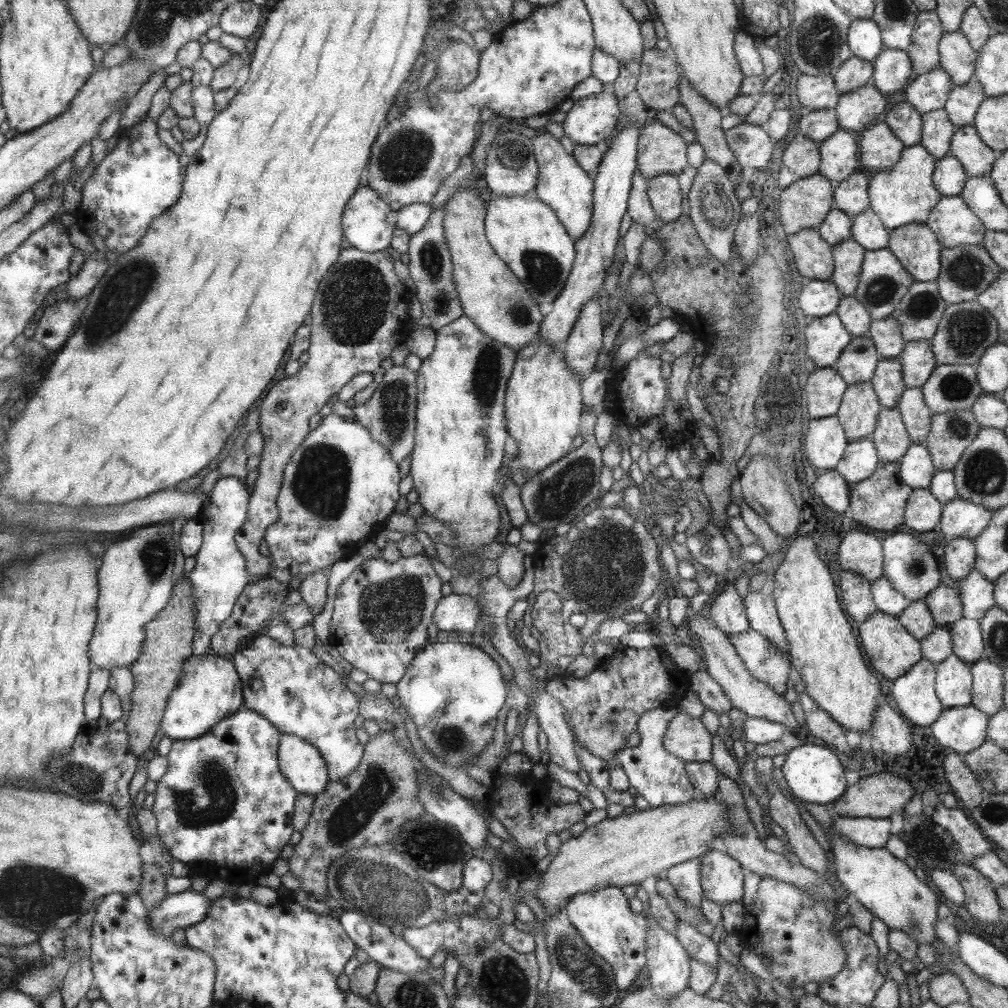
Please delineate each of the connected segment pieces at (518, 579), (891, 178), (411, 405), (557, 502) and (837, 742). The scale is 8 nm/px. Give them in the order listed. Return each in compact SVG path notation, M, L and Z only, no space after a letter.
M504 544L502 555L497 558L500 580L506 584L506 588L516 588L523 582L526 575L526 567L530 558L518 545Z
M923 144L907 147L903 151L902 158L890 170L886 172L874 173L871 182L871 209L877 213L888 229L895 229L912 223L925 223L934 210L936 204L940 202L942 193L935 187L934 174L938 160L932 156Z
M388 364L384 373L384 382L374 392L372 398L351 408L354 417L370 430L372 437L384 448L388 448L396 464L400 464L410 456L415 446L417 396L417 371L406 368L406 365Z
M584 405L580 430L583 444L562 456L558 462L546 466L536 476L526 479L521 489L521 502L530 523L543 529L555 528L558 524L573 524L600 500L602 449L596 444L594 436L594 426L599 415L600 410L596 406L590 408Z
M803 692L802 695L798 696L798 700L800 700L806 719L803 733L812 734L812 736L824 740L826 744L830 744L836 750L851 756L853 748L848 745L848 741L844 737L846 730L832 720L831 715L820 708L808 693Z

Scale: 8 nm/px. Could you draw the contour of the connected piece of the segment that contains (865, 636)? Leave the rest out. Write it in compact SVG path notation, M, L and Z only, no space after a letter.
M877 610L874 615L870 615L866 622L859 626L860 640L863 640L864 652L875 669L888 680L896 680L907 674L916 663L922 658L920 652L920 642L914 638L897 617Z

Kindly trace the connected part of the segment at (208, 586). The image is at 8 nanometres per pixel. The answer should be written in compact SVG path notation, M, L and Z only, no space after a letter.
M234 476L218 479L210 494L210 504L196 516L203 525L203 544L195 556L196 566L186 574L191 582L191 593L195 600L196 616L194 626L197 630L192 641L192 655L213 653L212 636L220 625L232 614L241 592L250 582L246 570L246 558L234 541L238 529L246 522L250 488Z

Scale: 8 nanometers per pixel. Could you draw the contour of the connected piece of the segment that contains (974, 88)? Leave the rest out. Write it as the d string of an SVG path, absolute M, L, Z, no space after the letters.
M973 78L964 86L954 86L944 110L957 128L972 126L979 107L987 98L983 85Z

